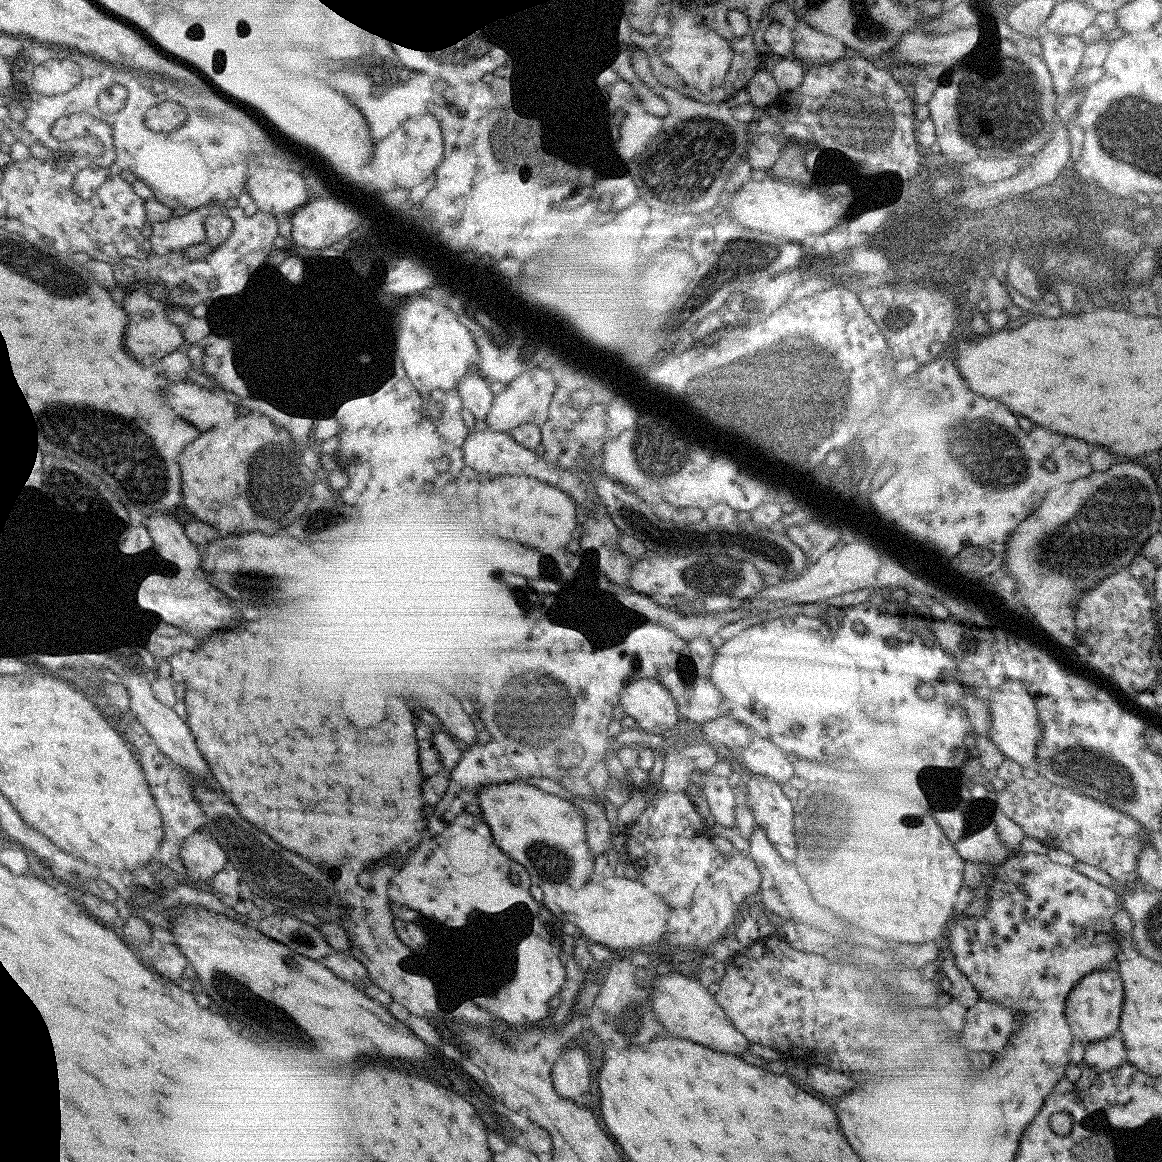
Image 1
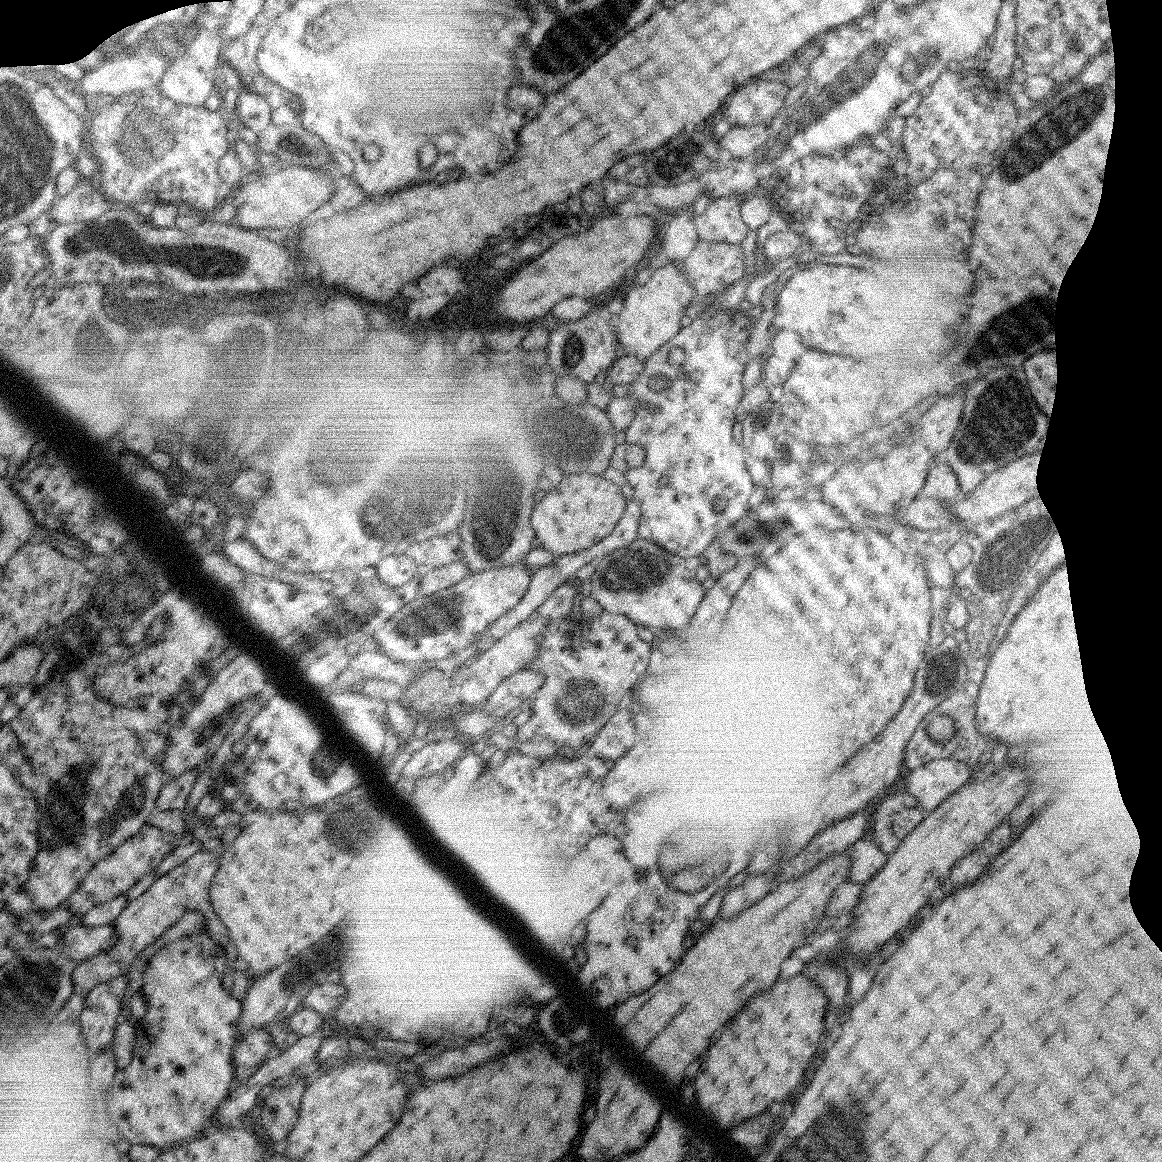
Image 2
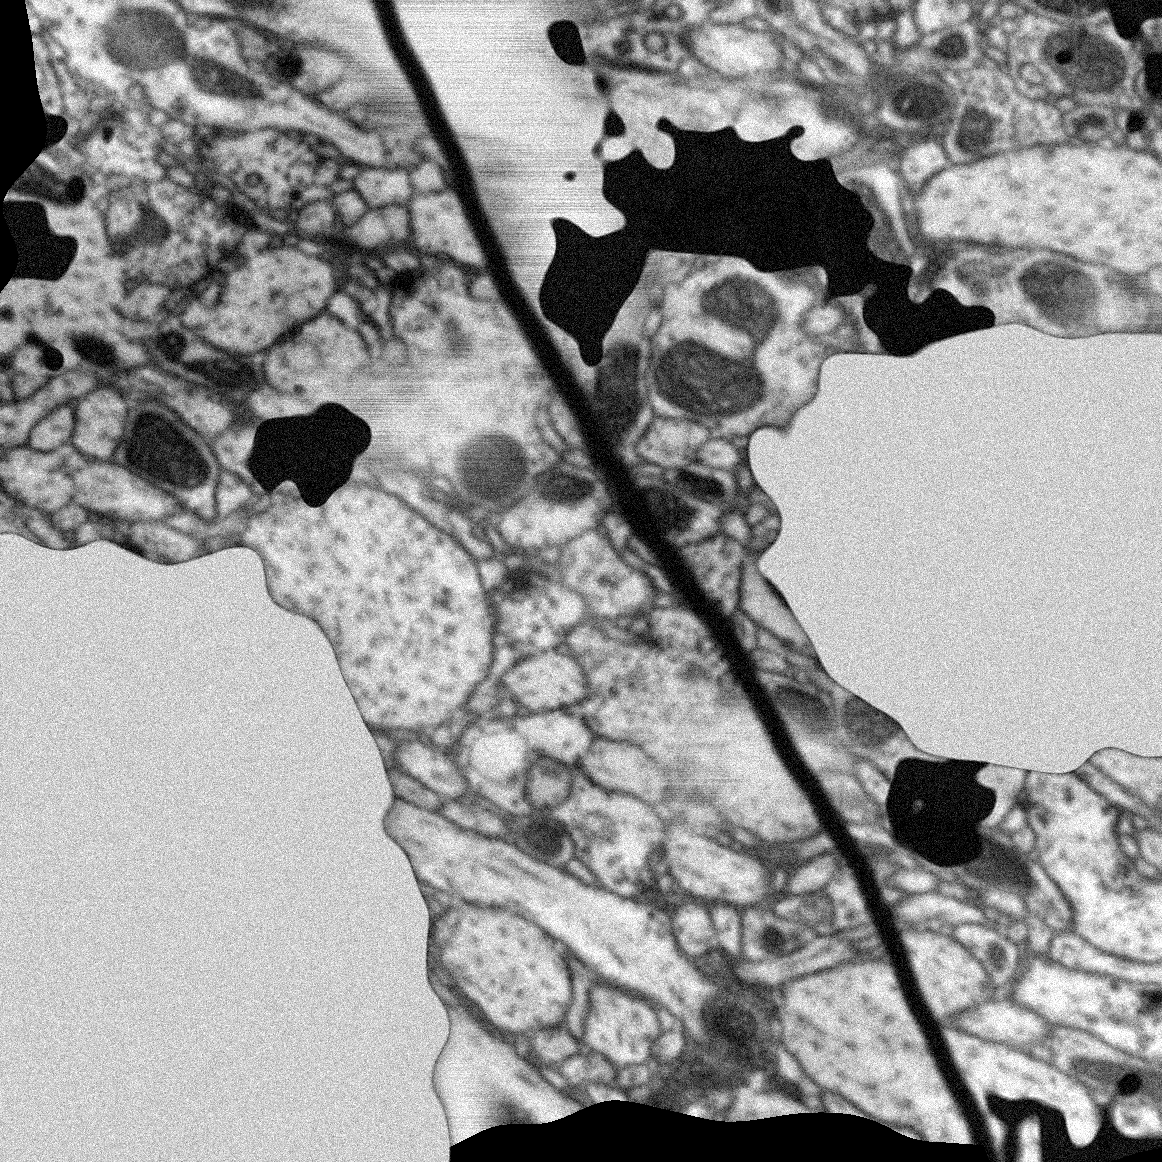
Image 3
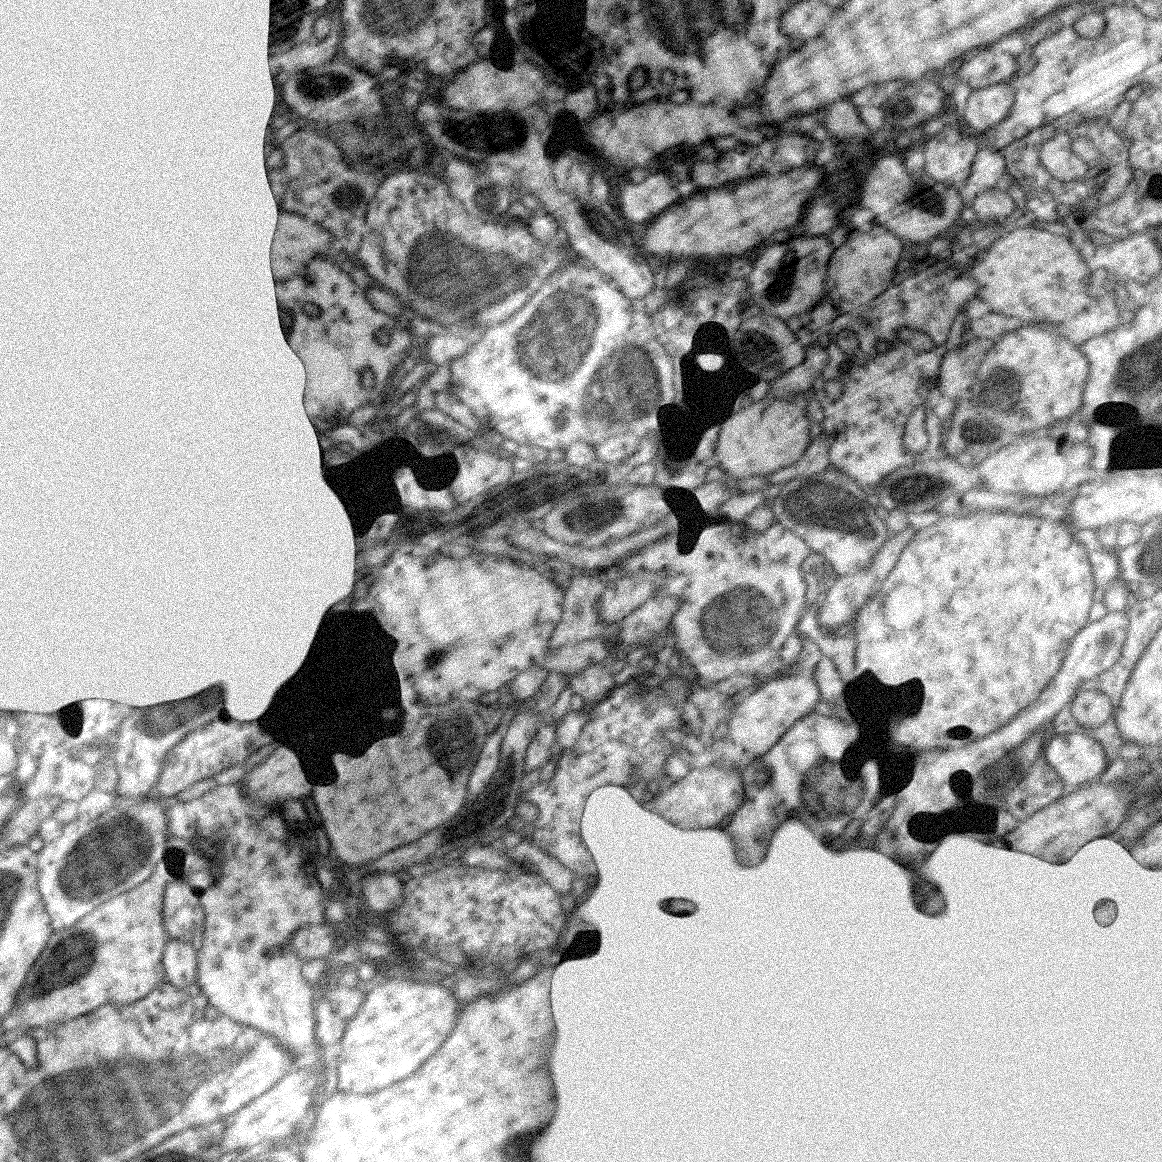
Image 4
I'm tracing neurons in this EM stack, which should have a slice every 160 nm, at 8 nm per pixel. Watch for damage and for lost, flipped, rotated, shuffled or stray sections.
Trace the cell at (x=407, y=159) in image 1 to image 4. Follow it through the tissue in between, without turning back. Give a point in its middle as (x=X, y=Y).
(x=805, y=20)

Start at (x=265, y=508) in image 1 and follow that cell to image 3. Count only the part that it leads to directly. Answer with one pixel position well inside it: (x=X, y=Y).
(x=343, y=372)

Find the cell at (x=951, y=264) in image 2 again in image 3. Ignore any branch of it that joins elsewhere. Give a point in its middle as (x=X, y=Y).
(x=145, y=300)

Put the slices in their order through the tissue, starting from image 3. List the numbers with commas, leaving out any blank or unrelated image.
3, 2, 4, 1

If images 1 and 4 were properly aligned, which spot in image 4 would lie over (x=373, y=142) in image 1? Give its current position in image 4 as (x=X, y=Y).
(x=865, y=17)

